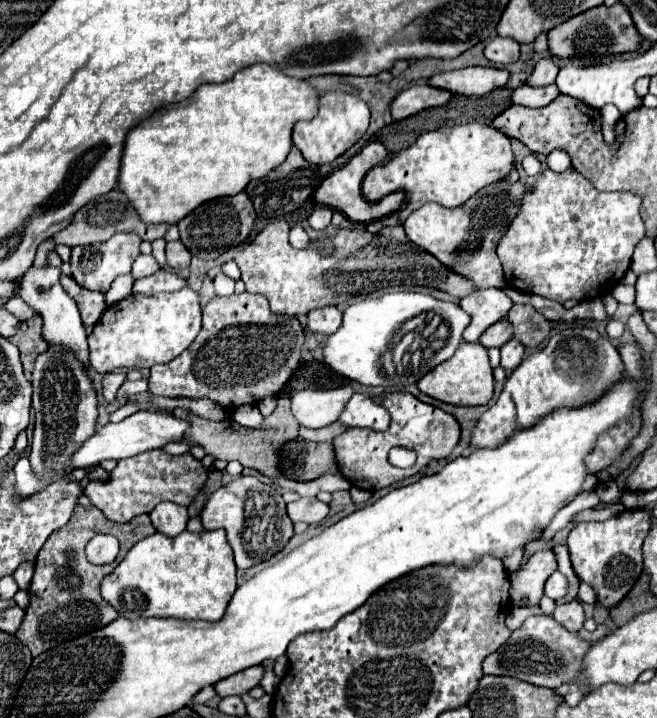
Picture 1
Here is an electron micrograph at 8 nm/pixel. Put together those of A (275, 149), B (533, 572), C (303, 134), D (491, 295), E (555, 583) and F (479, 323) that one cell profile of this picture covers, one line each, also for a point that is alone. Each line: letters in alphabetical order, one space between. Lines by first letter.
A
B
C
D F
E

